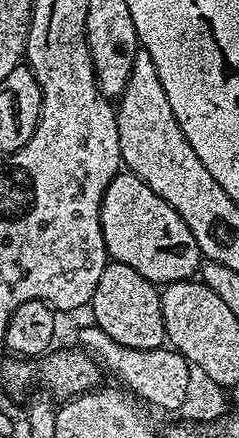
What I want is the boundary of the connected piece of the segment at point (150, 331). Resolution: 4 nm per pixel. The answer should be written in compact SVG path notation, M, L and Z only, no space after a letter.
M114 261L108 262L90 301L96 318L95 326L109 333L117 345L129 345L129 349L157 349L164 346L167 334L165 321L161 317L160 294L160 288L141 277L137 269L129 269L129 265Z

